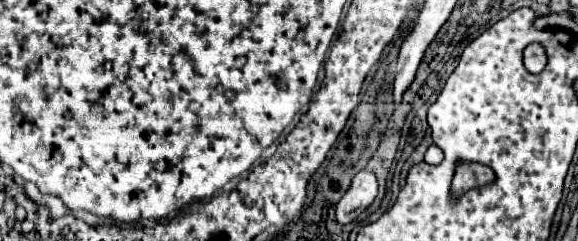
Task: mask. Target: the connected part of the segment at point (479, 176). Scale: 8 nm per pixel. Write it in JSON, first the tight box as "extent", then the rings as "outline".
{"extent":[451,164,495,196],"outline":[[[459,164],[453,184],[451,184],[451,196],[463,196],[467,190],[481,188],[487,184],[493,184],[495,172],[489,166],[483,164]]]}

